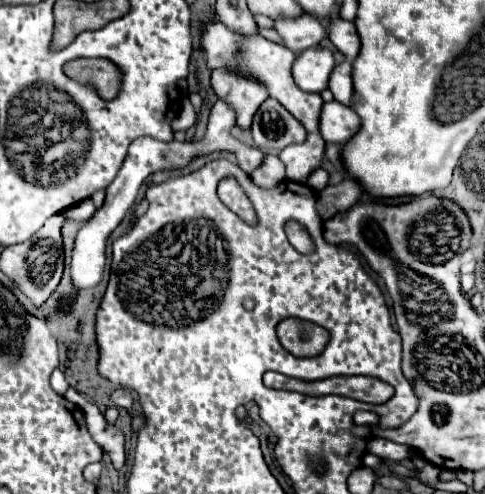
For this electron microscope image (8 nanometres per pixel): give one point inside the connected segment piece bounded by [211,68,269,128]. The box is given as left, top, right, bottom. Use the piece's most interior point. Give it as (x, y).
(246, 95)

